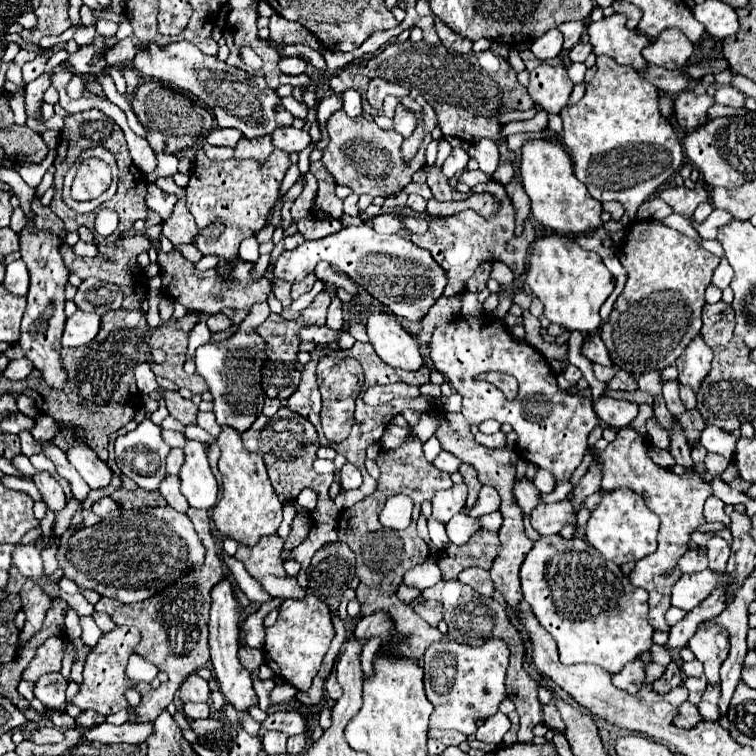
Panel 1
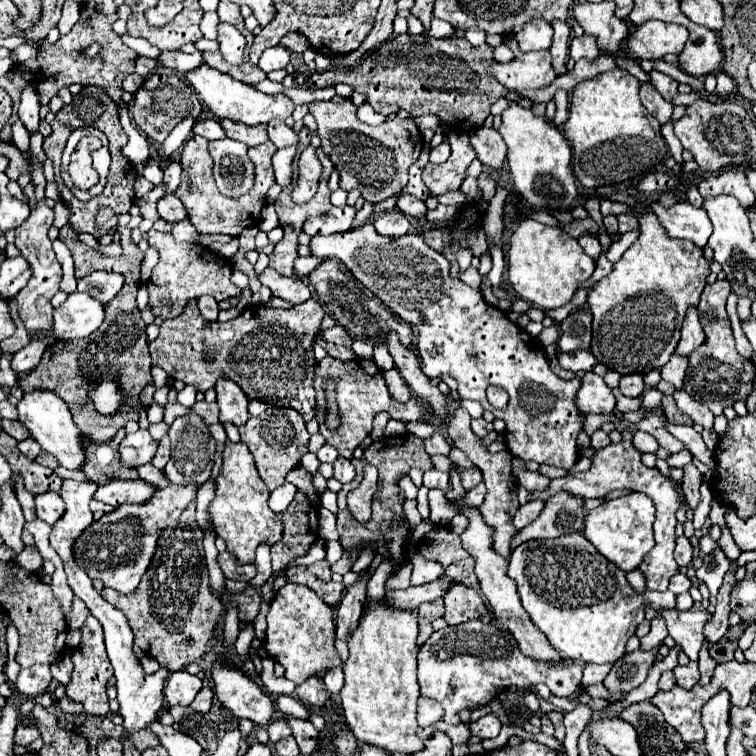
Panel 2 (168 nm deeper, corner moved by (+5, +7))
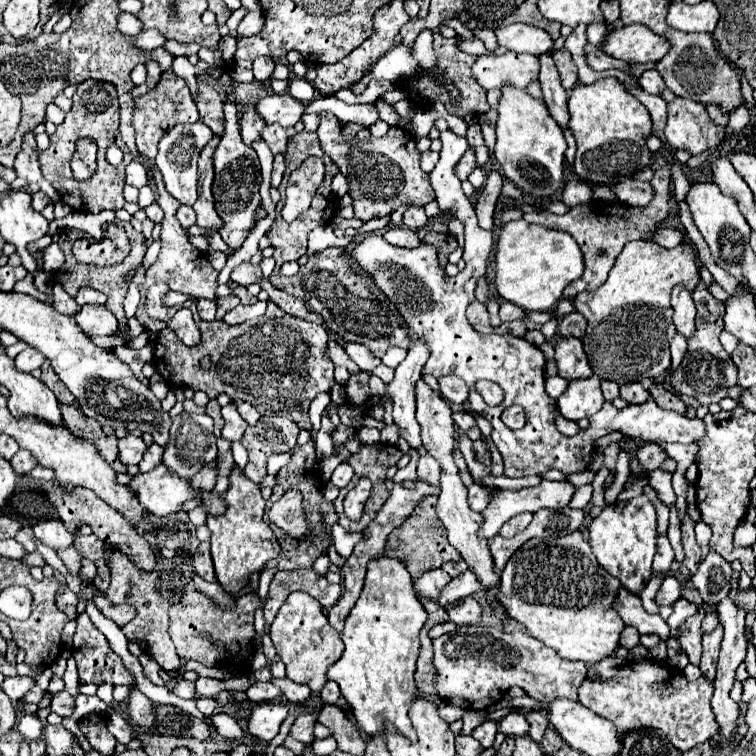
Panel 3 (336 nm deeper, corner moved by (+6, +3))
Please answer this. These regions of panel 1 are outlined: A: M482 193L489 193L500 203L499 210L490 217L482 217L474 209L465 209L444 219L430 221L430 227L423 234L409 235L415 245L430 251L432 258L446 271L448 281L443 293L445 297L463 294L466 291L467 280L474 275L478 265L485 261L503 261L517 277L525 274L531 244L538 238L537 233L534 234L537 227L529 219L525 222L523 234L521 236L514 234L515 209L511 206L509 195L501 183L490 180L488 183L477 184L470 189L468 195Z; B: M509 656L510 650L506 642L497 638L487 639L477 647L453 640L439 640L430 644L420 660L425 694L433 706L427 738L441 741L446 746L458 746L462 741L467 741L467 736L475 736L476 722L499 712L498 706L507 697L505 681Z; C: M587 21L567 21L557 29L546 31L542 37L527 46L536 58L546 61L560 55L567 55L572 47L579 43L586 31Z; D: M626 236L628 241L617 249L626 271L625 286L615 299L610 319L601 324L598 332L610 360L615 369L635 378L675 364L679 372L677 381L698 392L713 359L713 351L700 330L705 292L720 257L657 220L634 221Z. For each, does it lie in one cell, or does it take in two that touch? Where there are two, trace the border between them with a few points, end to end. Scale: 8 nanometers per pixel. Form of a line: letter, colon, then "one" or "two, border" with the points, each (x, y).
A: one
B: two, border (429, 730), (432, 728), (454, 729), (466, 736)
C: two, border (558, 28), (557, 30), (562, 36), (562, 54)
D: two, border (699, 334), (690, 341), (675, 359), (675, 363)

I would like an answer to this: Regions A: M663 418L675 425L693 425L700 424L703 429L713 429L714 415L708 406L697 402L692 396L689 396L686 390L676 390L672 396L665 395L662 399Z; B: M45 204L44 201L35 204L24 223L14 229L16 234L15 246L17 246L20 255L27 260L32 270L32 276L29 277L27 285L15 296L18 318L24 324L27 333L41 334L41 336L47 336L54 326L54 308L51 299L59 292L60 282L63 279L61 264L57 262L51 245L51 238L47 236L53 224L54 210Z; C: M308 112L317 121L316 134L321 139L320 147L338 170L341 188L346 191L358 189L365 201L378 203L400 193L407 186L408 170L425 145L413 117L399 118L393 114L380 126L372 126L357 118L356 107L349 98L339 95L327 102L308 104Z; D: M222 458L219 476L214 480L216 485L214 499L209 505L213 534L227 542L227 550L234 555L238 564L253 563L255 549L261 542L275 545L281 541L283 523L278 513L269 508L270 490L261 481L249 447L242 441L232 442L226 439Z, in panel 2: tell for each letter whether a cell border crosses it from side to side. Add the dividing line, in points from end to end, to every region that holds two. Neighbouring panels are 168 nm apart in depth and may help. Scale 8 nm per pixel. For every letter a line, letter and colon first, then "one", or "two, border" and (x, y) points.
A: two, border (672, 396), (676, 405), (693, 422)
B: one
C: one
D: one

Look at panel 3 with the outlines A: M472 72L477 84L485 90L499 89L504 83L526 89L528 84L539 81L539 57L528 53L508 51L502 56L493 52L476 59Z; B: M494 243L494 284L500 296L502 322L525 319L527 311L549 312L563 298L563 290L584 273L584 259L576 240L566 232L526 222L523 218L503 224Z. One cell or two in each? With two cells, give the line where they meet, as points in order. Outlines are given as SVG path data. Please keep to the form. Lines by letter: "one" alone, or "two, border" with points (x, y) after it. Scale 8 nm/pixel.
A: one
B: two, border (500, 300), (511, 301), (526, 311)

